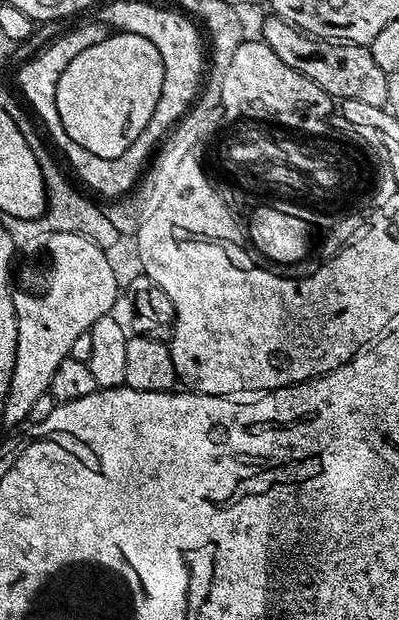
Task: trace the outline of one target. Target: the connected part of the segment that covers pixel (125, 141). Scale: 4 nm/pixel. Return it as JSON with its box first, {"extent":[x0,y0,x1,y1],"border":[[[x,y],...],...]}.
{"extent":[56,32,164,158],"border":[[[114,32],[100,40],[100,44],[84,48],[84,52],[80,52],[80,56],[73,58],[68,68],[64,68],[56,84],[56,111],[60,114],[64,131],[81,148],[96,156],[116,158],[129,148],[152,119],[163,84],[164,64],[160,60],[160,52],[156,52],[156,44],[152,44],[152,40],[144,40],[144,36]]]}

